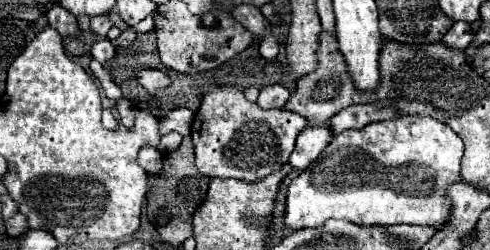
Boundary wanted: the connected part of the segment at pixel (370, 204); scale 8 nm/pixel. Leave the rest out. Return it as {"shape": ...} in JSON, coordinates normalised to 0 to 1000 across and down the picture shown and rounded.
{"shape":[[[820,464],[812,480],[788,480],[788,488],[763,488],[739,520],[706,520],[694,528],[665,592],[661,608],[649,624],[645,648],[633,656],[633,672],[624,672],[612,704],[604,704],[588,752],[588,800],[584,800],[584,872],[580,896],[596,920],[612,920],[612,912],[645,912],[653,896],[661,896],[673,872],[698,872],[698,880],[714,880],[722,896],[735,904],[796,904],[796,896],[849,896],[849,904],[882,904],[890,920],[902,920],[910,904],[910,888],[918,880],[918,792],[910,784],[910,752],[927,728],[943,728],[939,712],[939,632],[947,616],[947,576],[935,552],[935,536],[906,488],[882,472],[882,464]]]}

